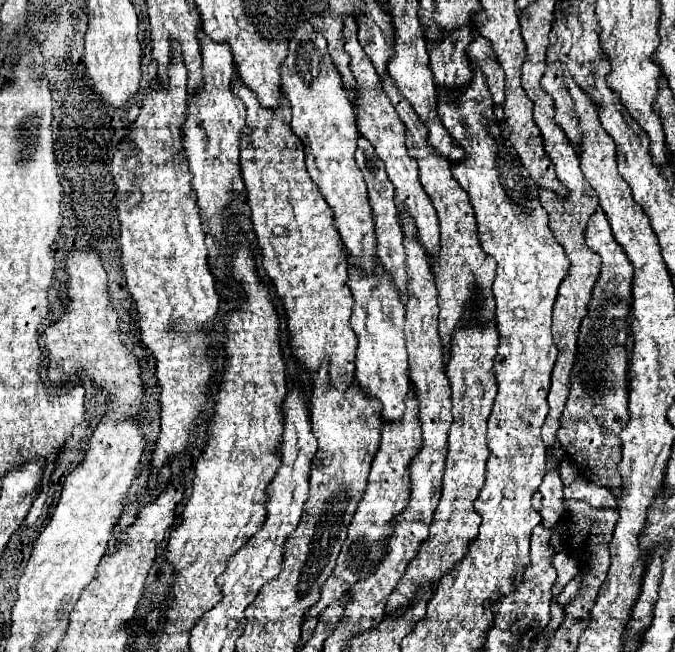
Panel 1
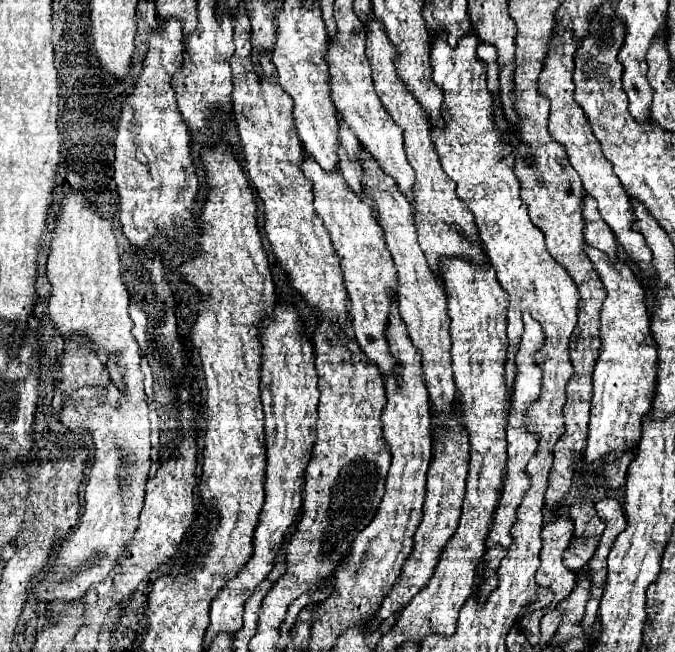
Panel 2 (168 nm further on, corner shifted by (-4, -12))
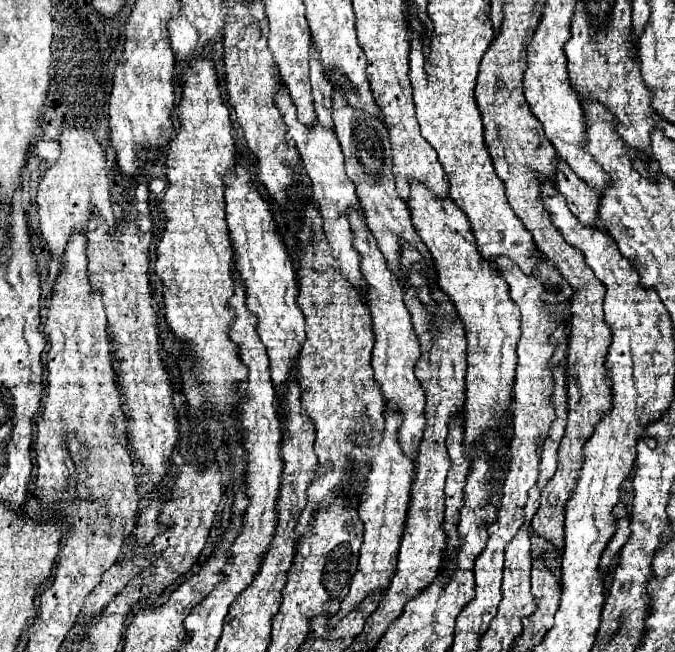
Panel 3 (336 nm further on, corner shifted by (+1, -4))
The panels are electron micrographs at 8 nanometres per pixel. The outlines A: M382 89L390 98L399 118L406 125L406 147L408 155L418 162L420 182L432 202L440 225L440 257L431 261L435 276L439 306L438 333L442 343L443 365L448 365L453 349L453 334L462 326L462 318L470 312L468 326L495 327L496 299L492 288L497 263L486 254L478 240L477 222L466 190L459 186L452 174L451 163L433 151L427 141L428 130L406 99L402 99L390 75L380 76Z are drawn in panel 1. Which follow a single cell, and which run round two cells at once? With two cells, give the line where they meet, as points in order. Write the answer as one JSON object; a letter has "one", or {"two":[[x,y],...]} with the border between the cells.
{"A":"one"}

